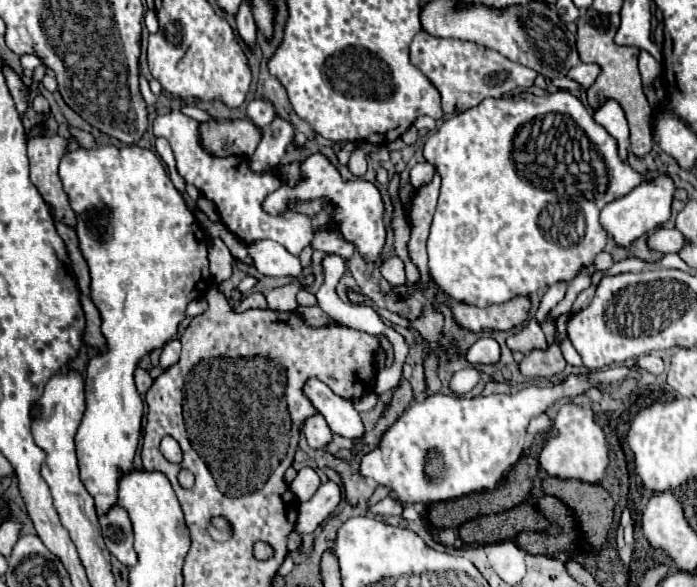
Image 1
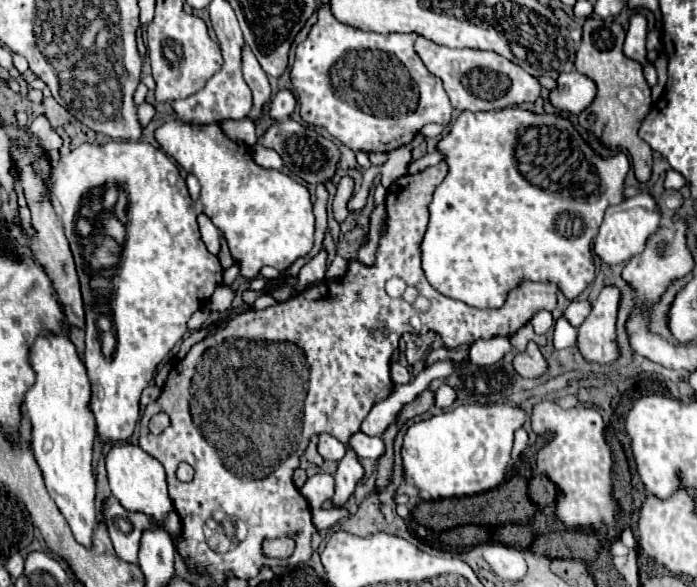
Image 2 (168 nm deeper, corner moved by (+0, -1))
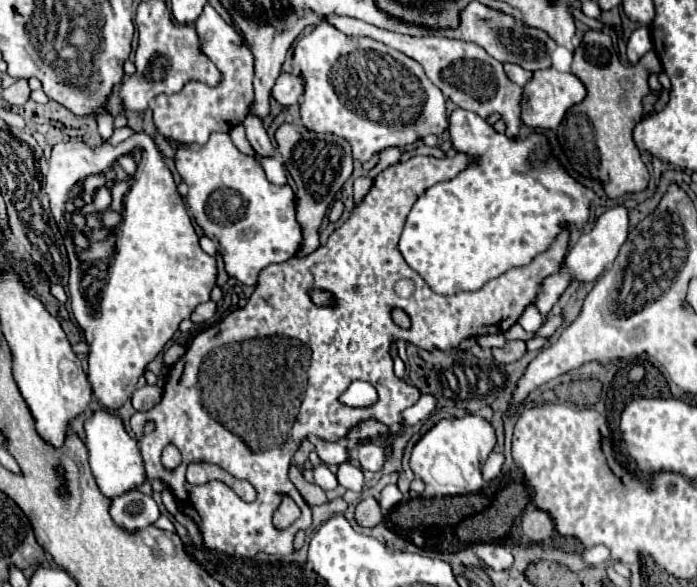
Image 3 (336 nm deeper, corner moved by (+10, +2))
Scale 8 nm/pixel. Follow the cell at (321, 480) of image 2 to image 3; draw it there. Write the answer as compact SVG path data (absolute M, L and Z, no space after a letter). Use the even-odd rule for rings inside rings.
M320 465L320 467L314 469L314 483L316 483L318 487L322 487L324 491L330 491L330 489L334 489L334 487L338 485L336 475L334 475L326 465Z

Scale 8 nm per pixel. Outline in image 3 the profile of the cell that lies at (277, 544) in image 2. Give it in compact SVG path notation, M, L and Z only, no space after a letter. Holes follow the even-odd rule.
M288 497L282 501L284 505L278 507L273 515L273 524L277 529L286 529L290 527L298 517L300 517L300 509L294 505L294 501L290 501Z

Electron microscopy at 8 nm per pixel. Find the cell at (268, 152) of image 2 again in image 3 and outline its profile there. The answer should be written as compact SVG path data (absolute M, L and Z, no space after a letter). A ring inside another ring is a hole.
M268 155L268 157L256 157L256 161L260 163L260 167L264 169L266 177L276 183L276 185L284 185L286 183L286 175L284 175L284 167L278 155Z

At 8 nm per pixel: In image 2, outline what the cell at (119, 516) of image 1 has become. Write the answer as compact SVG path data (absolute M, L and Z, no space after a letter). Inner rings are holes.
M110 498L108 510L106 510L106 526L114 542L116 554L122 560L134 564L138 560L140 538L152 526L148 516L142 512L130 512L122 508L122 504L116 498Z

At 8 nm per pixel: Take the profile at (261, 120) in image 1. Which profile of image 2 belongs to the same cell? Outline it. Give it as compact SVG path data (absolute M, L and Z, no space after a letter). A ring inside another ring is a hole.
M282 88L270 102L270 116L274 120L286 120L294 112L294 108L296 108L296 96L290 90Z

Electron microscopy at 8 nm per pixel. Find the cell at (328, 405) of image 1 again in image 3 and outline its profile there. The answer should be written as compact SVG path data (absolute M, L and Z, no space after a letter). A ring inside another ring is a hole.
M364 443L358 447L358 461L360 461L362 469L368 469L374 473L374 471L382 469L382 465L384 465L384 451L380 445Z

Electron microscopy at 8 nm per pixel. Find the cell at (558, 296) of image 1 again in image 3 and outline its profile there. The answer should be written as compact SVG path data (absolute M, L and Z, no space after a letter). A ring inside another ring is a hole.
M530 305L530 307L522 313L522 317L518 319L518 323L524 327L524 331L528 331L528 333L536 333L536 331L542 327L544 317L540 315L540 311L538 311L536 305Z

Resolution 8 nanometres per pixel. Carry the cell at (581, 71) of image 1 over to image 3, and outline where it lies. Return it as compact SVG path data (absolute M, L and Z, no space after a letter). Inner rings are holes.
M554 67L536 71L534 77L524 85L524 103L522 103L522 121L532 127L532 129L556 129L566 115L566 111L580 103L586 97L586 87L584 83L572 75L572 73L562 73L556 71Z

